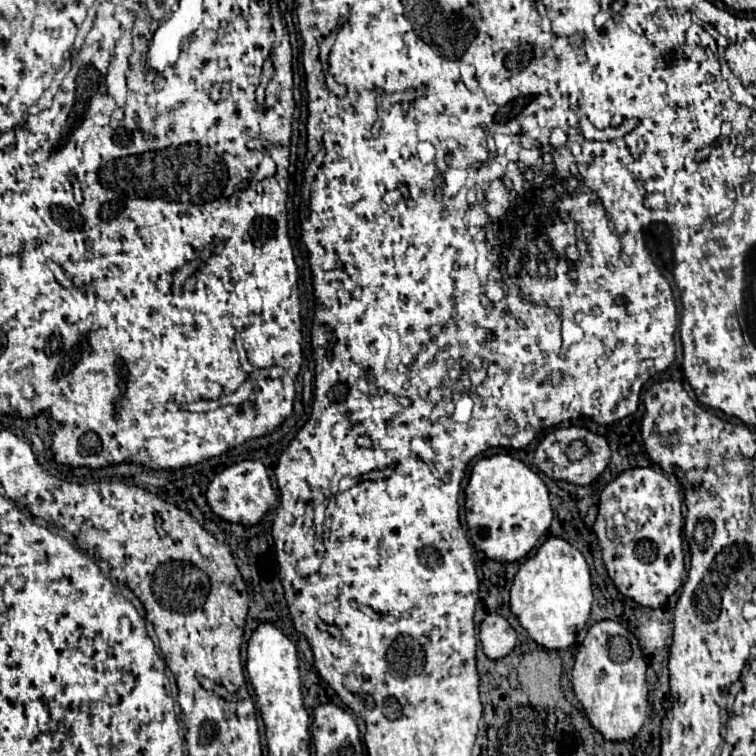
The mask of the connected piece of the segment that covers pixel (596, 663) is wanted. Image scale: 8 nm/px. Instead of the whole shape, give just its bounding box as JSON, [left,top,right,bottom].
[571,621,647,741]

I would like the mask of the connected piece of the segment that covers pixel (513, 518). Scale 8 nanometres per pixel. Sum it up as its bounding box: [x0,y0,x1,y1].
[465,453,553,563]

